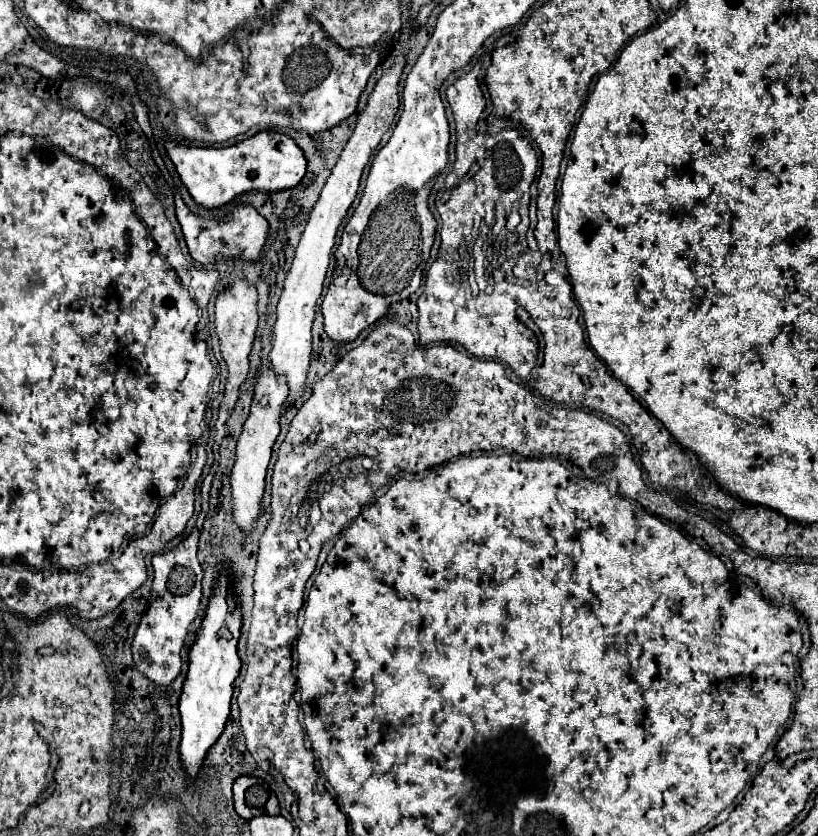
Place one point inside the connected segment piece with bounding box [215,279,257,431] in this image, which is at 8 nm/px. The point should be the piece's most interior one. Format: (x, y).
(235, 313)

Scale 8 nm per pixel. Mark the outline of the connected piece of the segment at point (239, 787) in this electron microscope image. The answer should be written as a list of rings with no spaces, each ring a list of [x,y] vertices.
[[[243,775],[233,785],[235,811],[243,819],[253,819],[257,815],[263,815],[269,795],[271,795],[269,787],[267,787],[267,783],[263,779]]]

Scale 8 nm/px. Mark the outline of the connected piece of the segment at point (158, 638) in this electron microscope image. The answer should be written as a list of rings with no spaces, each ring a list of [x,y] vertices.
[[[187,541],[183,545],[177,545],[173,547],[171,551],[167,553],[159,553],[153,557],[153,571],[155,571],[155,577],[153,577],[153,587],[151,587],[151,597],[149,597],[149,609],[147,613],[143,615],[143,621],[141,625],[137,627],[137,633],[135,633],[135,639],[133,639],[133,661],[137,665],[137,669],[149,679],[153,681],[155,685],[171,685],[173,679],[181,673],[181,649],[183,649],[183,643],[187,639],[187,633],[189,633],[189,625],[195,621],[197,617],[197,611],[201,607],[201,579],[203,579],[203,569],[197,561],[197,549],[193,547],[185,547]]]

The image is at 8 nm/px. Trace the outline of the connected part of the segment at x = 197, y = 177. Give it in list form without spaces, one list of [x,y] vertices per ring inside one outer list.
[[[261,131],[237,145],[221,149],[191,149],[167,141],[167,153],[193,201],[205,209],[221,209],[249,191],[277,193],[293,189],[305,175],[303,151],[283,133]]]

